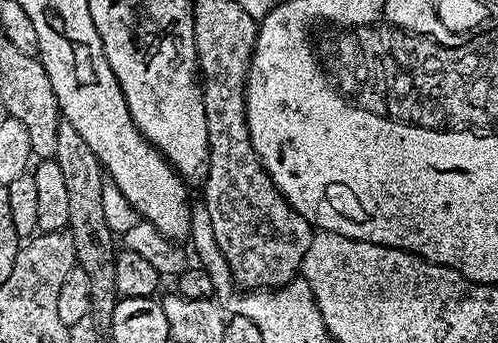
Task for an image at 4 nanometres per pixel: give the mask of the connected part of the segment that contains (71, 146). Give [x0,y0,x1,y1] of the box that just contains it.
[53,120,119,326]

